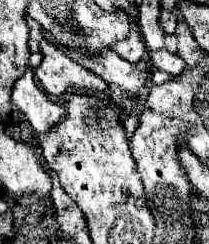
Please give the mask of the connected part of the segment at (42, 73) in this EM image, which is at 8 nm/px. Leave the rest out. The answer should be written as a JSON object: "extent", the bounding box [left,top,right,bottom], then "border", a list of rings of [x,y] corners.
{"extent":[36,40,108,96],"border":[[[42,40],[40,52],[42,52],[42,64],[36,68],[36,78],[40,80],[42,88],[48,94],[60,96],[70,86],[80,92],[92,92],[92,94],[108,88],[108,84],[100,76],[92,74],[90,70],[66,58],[54,44]]]}

